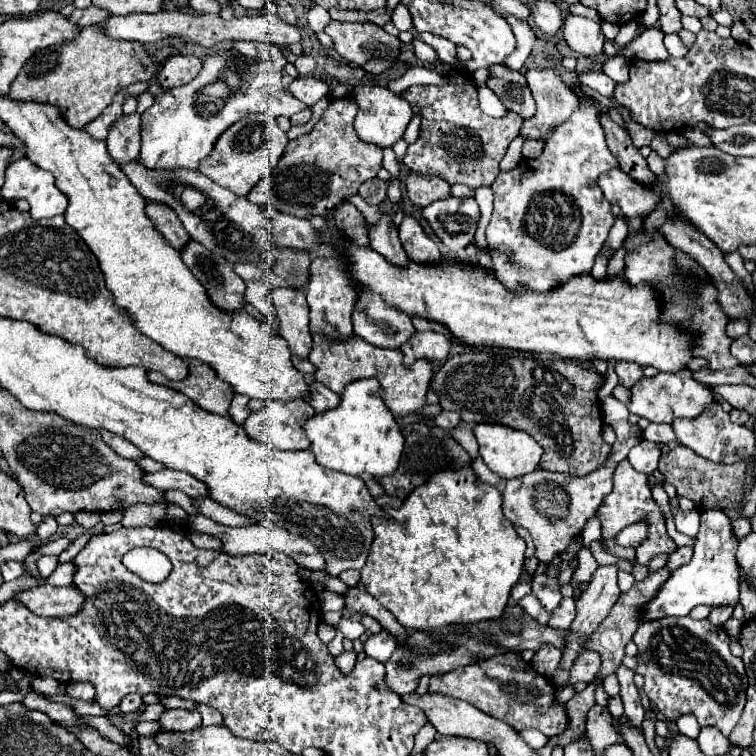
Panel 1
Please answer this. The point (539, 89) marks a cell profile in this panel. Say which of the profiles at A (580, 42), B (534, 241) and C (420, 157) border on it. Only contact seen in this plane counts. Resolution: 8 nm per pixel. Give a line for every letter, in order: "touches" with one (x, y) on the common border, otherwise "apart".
A: apart
B: touches (564, 122)
C: touches (521, 127)

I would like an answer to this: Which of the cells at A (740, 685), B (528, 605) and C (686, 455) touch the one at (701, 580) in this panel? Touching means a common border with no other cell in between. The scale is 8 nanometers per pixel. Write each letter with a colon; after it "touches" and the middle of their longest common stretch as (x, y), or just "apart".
A: touches (666, 616)
B: apart
C: touches (711, 509)

